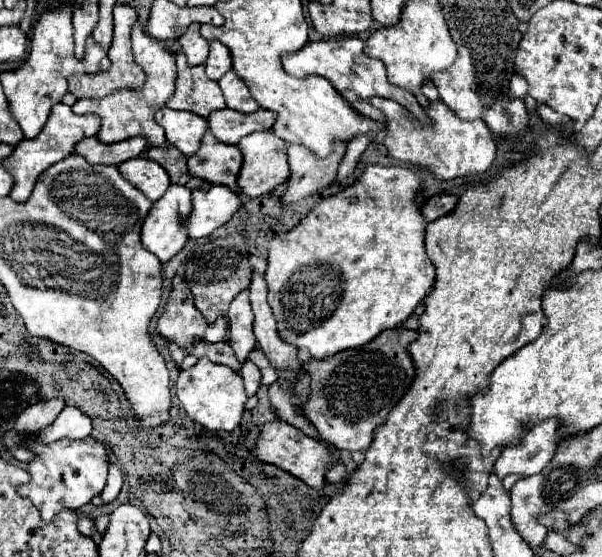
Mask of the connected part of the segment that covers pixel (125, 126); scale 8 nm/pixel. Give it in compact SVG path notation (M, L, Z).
M137 21L133 31L133 51L135 51L135 61L143 67L145 71L145 83L141 89L123 89L123 91L113 91L111 95L103 99L77 99L77 103L71 107L73 113L95 113L101 117L101 129L97 133L97 139L103 139L103 143L117 143L123 139L131 137L145 137L149 145L167 145L163 127L155 121L155 111L165 105L165 101L173 93L173 83L175 83L175 55L171 49L159 45L153 37L149 37L143 29L143 25Z

